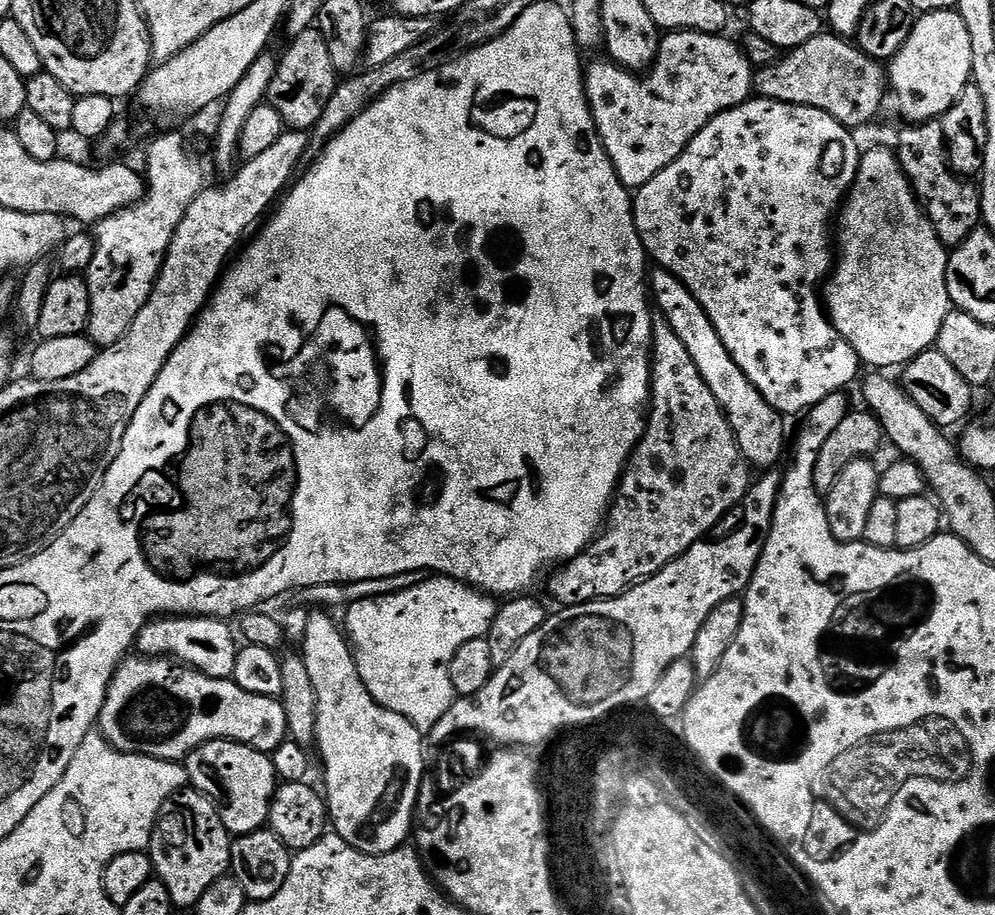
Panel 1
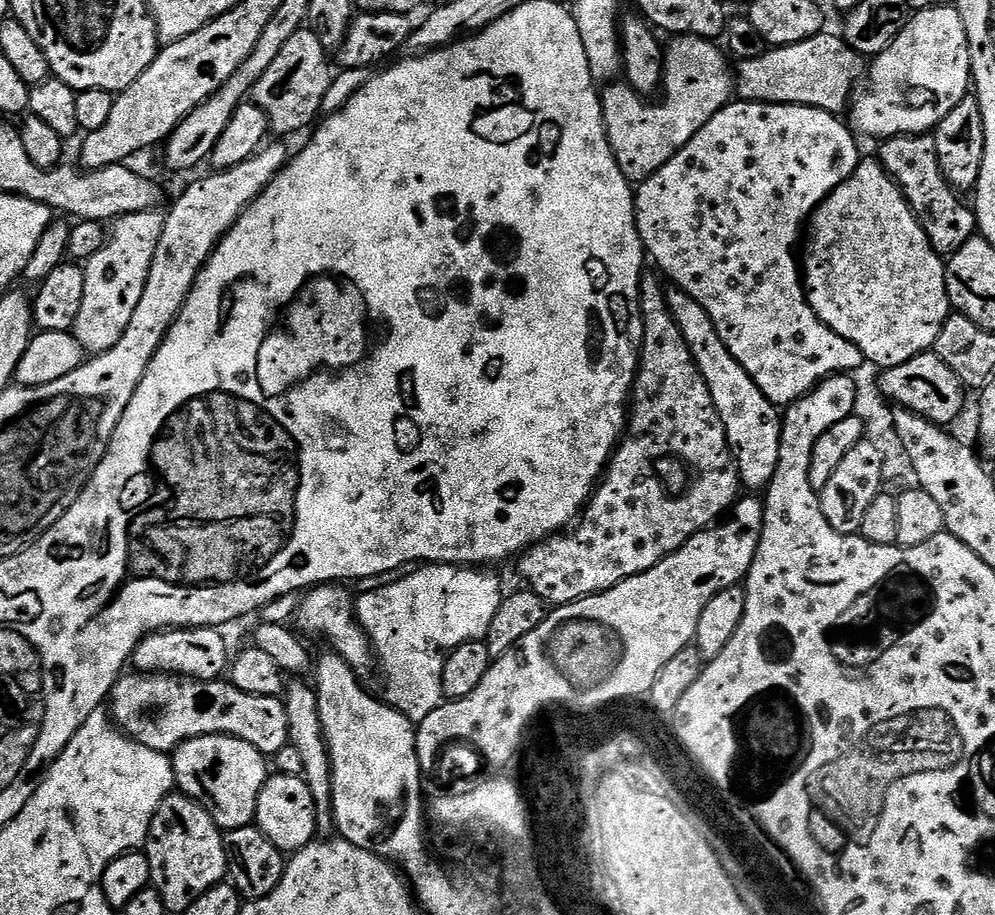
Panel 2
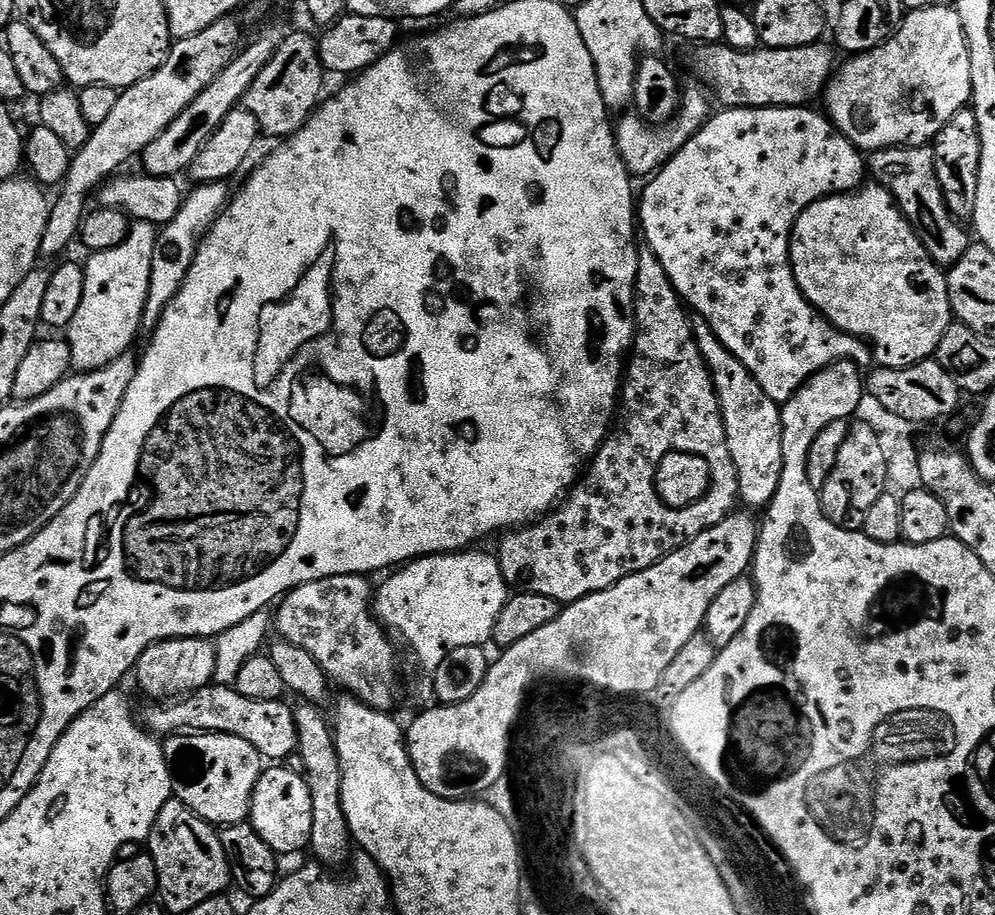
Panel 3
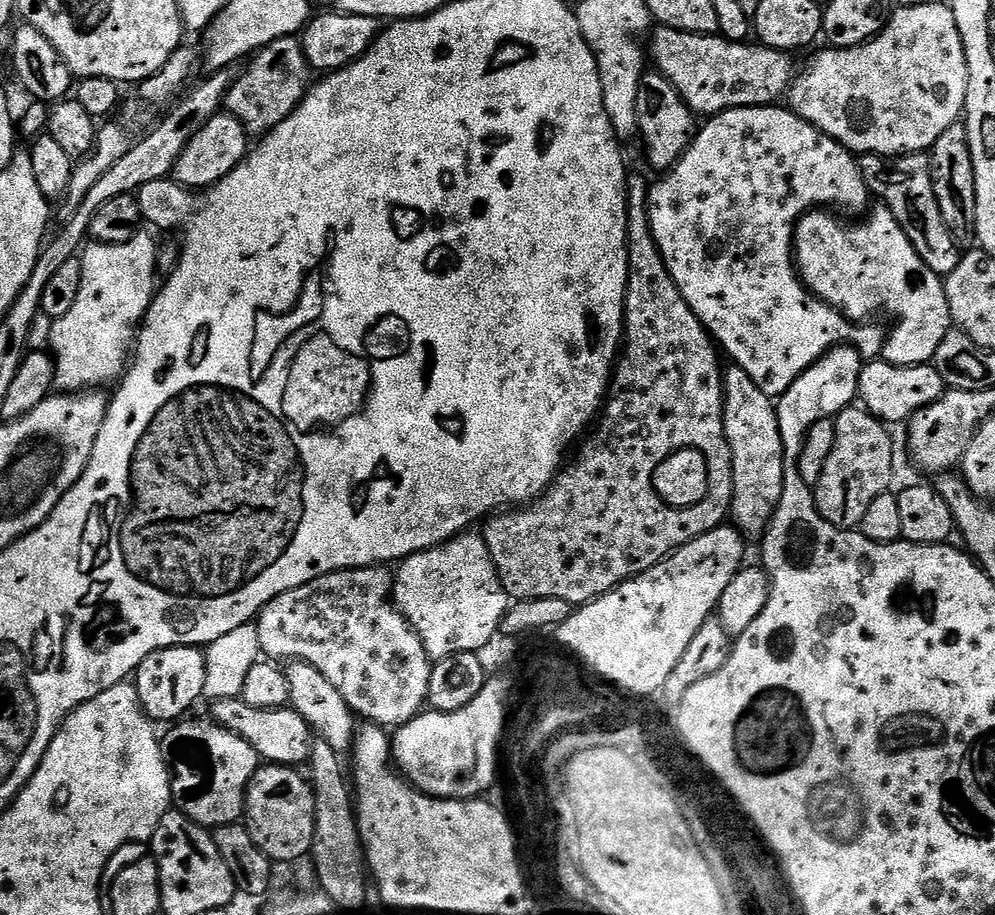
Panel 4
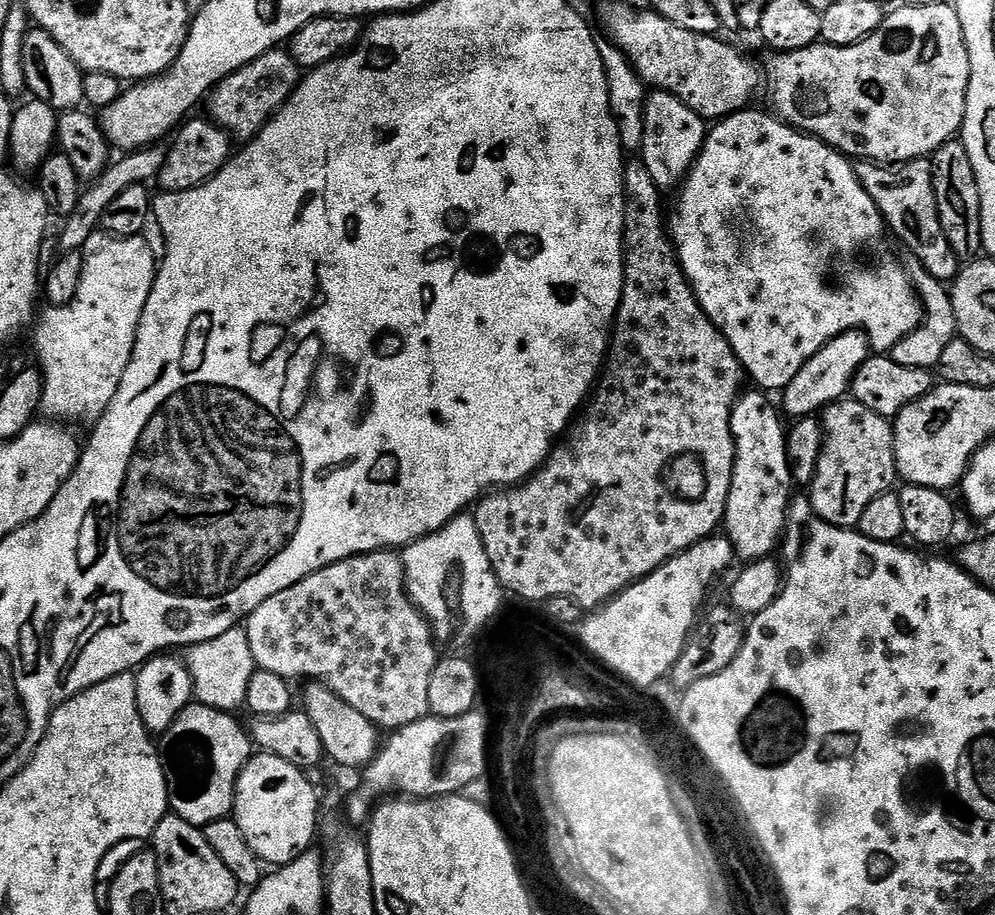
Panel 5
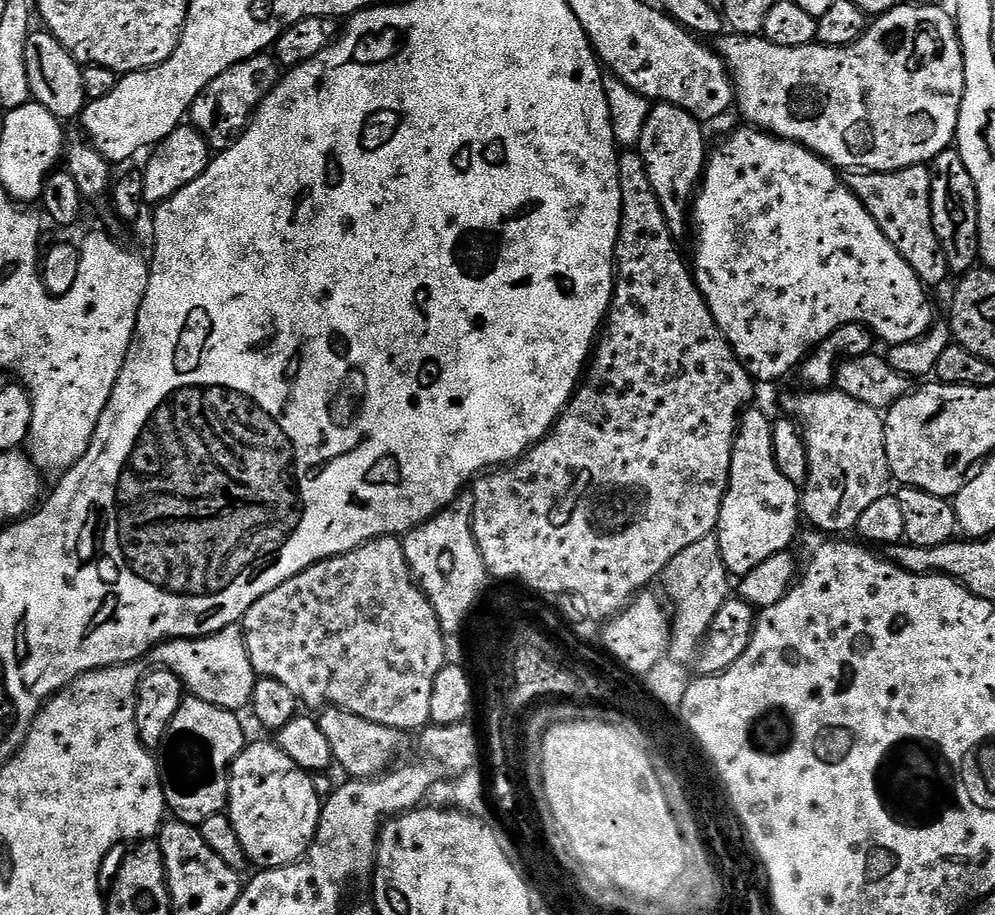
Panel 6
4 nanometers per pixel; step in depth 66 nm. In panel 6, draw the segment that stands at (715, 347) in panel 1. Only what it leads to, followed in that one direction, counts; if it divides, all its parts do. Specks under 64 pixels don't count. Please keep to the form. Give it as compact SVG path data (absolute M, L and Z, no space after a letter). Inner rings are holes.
M749 406L740 414L740 427L736 430L736 441L730 462L730 478L728 479L728 493L724 495L720 521L716 524L714 533L722 562L727 566L733 577L742 578L754 570L754 566L762 566L766 558L774 558L774 554L789 551L796 540L796 531L802 524L802 492L776 464L774 450L774 434L772 433L773 417L768 417L757 406Z

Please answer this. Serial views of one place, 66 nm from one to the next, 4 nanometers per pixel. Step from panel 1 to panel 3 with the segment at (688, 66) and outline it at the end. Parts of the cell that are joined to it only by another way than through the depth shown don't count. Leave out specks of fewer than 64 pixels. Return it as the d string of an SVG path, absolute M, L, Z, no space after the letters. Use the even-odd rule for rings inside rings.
M685 87L682 92L680 111L664 124L649 124L647 120L635 114L624 114L619 117L615 125L616 145L629 176L651 177L668 163L670 157L678 154L678 150L682 150L682 146L686 146L686 142L690 142L694 134L698 134L698 130L707 122L710 115L709 93L703 87L700 88Z

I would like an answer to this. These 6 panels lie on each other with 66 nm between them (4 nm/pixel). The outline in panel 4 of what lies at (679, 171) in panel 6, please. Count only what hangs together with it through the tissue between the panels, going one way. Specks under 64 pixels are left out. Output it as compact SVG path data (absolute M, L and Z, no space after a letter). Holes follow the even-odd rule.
M646 74L638 86L638 122L639 135L644 135L644 148L648 151L648 164L663 174L684 157L688 149L690 137L697 131L697 117L688 103L674 90L674 86L667 78L659 74Z

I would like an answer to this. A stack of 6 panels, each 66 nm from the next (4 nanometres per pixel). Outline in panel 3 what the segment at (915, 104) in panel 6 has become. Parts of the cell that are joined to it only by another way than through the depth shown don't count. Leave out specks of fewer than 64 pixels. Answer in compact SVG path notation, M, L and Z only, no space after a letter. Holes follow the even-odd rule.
M955 7L914 8L882 46L853 55L832 73L822 93L823 111L837 130L861 153L883 148L918 148L932 142L939 131L972 98L972 59L962 18Z

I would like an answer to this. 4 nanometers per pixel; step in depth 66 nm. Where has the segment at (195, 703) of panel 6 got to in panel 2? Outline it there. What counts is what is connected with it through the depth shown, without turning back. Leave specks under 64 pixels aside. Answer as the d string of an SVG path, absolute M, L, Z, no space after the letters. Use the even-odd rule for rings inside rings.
M199 736L179 744L175 752L171 753L170 759L176 775L176 788L192 800L199 800L207 806L221 830L246 828L255 821L260 791L264 789L270 769L264 753L250 746L250 742L242 742L233 736Z

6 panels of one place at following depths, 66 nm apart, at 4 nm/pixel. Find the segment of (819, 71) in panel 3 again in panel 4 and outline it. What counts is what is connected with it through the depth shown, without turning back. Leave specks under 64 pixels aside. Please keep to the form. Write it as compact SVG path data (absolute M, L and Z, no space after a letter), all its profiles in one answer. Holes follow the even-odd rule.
M661 27L651 33L651 40L650 60L656 63L655 71L672 83L693 113L704 118L731 108L769 107L787 93L794 78L791 55L760 44L739 44L719 34L699 36Z

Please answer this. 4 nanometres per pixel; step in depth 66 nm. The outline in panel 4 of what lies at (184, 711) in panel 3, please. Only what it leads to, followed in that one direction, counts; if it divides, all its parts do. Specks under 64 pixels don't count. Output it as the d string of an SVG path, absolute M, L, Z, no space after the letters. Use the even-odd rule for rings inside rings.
M239 698L216 700L213 705L211 719L250 742L250 746L254 746L254 750L260 755L261 761L289 766L307 765L312 753L314 731L306 718L302 718L302 714L298 714L292 707L258 710L254 706L246 706L246 702Z

